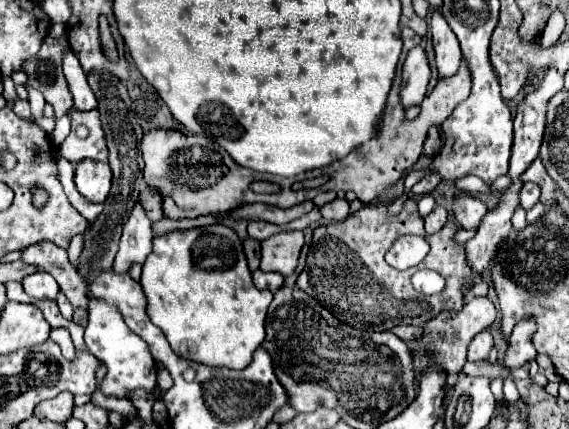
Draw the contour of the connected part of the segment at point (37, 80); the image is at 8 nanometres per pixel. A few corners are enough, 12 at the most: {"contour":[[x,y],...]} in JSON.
{"contour":[[46,39],[40,53],[22,65],[28,85],[42,91],[56,119],[72,107],[62,73],[68,49]]}

